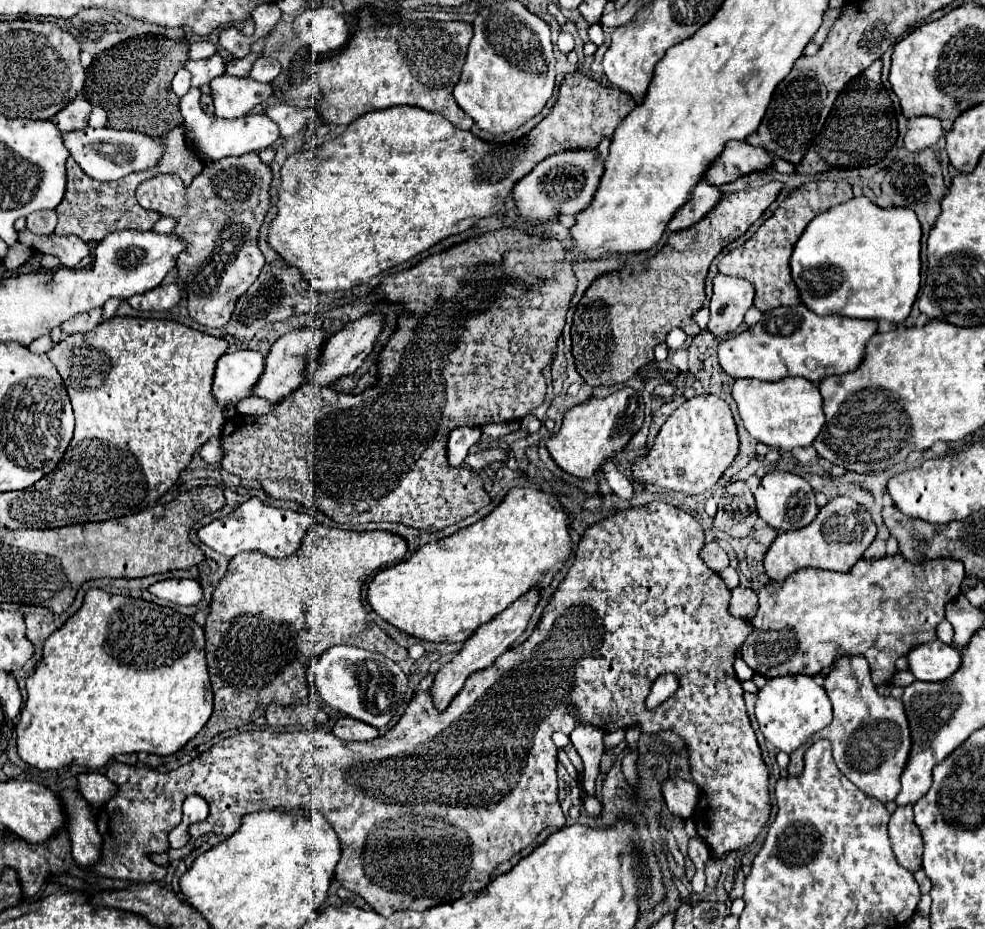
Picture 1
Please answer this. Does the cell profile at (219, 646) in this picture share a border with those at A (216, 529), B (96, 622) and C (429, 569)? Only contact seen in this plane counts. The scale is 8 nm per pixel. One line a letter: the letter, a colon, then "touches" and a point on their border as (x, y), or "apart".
A: touches (271, 556)
B: touches (210, 688)
C: touches (395, 563)

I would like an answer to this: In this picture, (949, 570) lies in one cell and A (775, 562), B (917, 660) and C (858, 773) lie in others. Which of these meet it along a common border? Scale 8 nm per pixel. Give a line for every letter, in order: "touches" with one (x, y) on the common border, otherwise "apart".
A: touches (816, 568)
B: touches (921, 644)
C: touches (867, 663)

